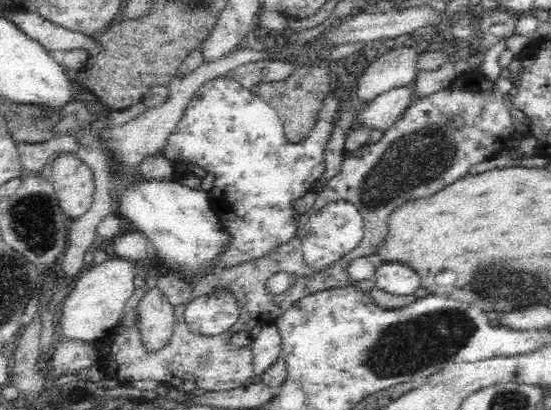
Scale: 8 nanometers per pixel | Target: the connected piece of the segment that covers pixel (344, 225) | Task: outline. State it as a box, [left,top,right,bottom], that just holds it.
[302,200,364,271]

